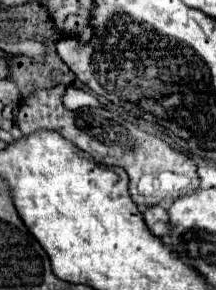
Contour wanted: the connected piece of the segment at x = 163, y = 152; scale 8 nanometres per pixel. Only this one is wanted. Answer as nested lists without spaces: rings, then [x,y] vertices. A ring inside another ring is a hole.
[[[54,86],[50,90],[36,90],[28,98],[20,102],[20,112],[16,124],[24,134],[48,128],[58,130],[60,136],[76,144],[80,150],[88,152],[96,162],[122,166],[130,176],[130,198],[138,206],[152,206],[164,198],[178,198],[190,194],[198,188],[196,164],[182,152],[174,152],[166,142],[156,136],[150,136],[138,130],[132,122],[124,120],[122,116],[102,110],[102,108],[80,108],[68,110],[62,104],[64,86]],[[142,180],[142,190],[140,190]]]

